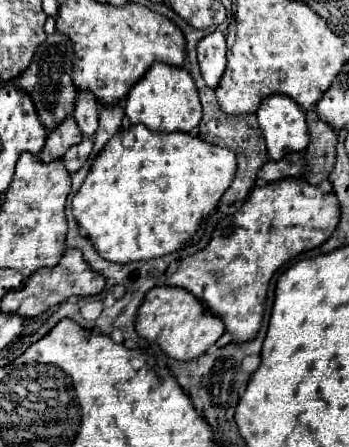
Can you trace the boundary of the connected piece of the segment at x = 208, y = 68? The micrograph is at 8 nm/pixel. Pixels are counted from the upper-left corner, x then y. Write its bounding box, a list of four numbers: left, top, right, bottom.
[197,31,225,89]

